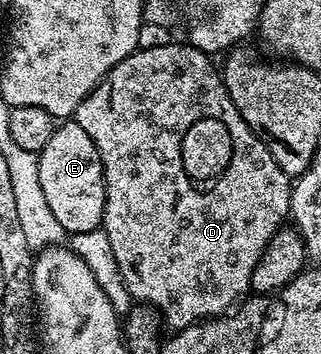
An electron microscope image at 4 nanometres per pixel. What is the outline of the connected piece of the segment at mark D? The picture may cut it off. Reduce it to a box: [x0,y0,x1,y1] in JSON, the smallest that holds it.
[75,42,291,330]

